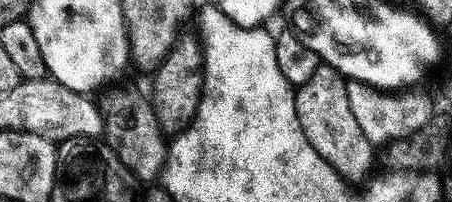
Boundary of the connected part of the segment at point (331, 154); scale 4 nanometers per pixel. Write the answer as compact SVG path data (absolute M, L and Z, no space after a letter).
M320 62L319 68L314 71L313 77L305 81L305 85L294 88L295 108L297 109L297 121L313 149L325 157L325 161L348 181L368 178L367 170L371 167L371 151L373 144L361 133L361 125L357 125L357 117L353 117L353 108L349 105L348 80L330 62Z

